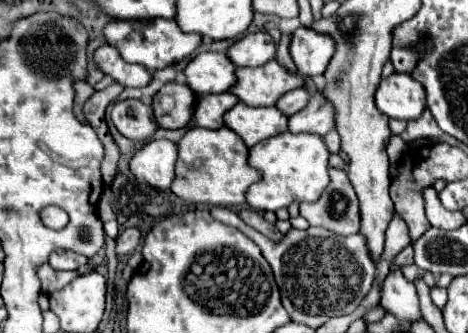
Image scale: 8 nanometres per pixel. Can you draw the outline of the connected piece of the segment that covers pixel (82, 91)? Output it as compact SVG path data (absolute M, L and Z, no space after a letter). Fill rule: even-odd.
M76 81L74 89L76 89L74 113L76 113L76 117L78 117L78 121L80 121L80 123L88 123L88 121L86 121L86 117L84 117L84 111L82 111L82 107L84 107L84 103L86 103L86 101L92 97L92 93L94 93L94 87L92 87L92 85L88 85L88 83Z

